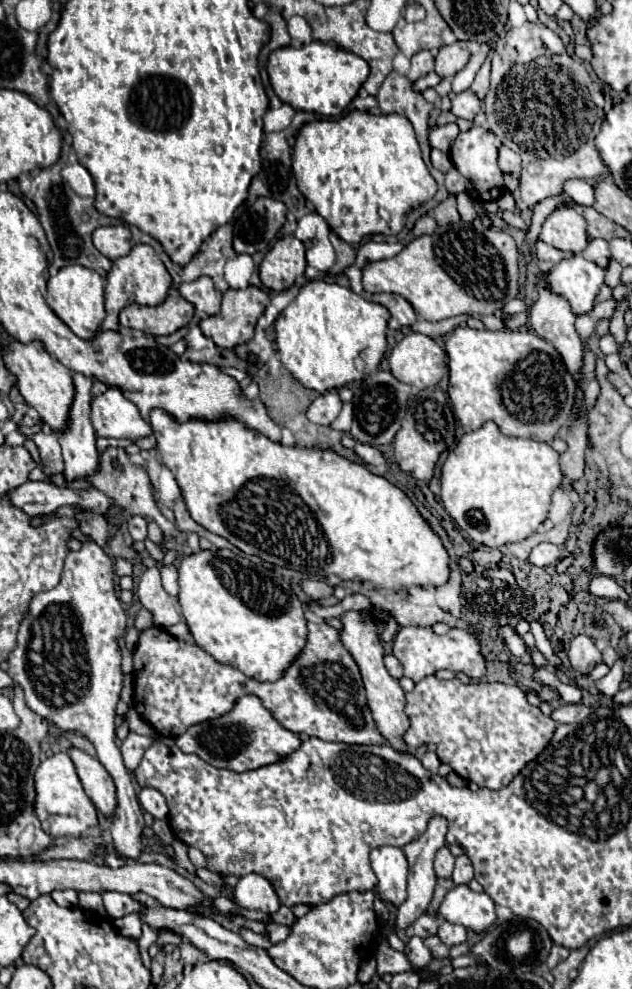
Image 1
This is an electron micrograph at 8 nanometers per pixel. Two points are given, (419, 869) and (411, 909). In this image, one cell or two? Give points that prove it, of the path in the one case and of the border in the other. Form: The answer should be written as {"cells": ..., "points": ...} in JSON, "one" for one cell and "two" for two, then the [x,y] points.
{"cells":"one","points":[[420,890]]}

